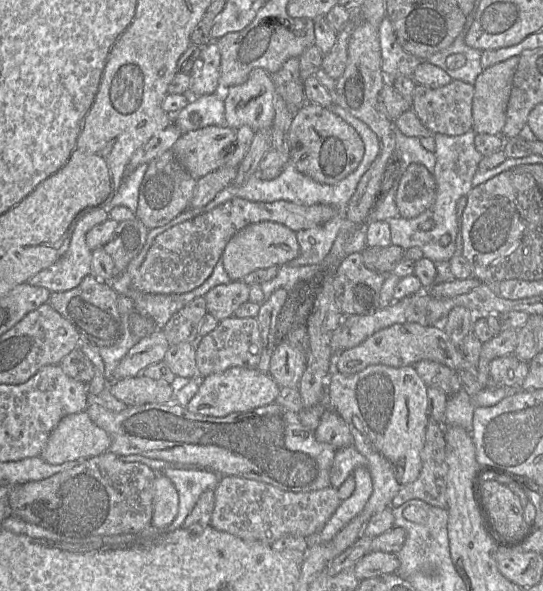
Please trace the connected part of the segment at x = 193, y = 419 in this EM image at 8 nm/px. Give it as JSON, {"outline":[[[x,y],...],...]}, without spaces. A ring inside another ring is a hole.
{"outline":[[[80,337],[77,348],[89,358],[95,370],[87,385],[86,412],[92,422],[109,435],[109,450],[116,455],[141,455],[179,468],[206,469],[219,476],[239,476],[290,492],[309,492],[331,486],[330,469],[337,449],[331,444],[318,442],[314,431],[301,423],[299,413],[276,402],[225,417],[193,414],[175,402],[149,403],[112,412],[96,401],[110,384],[104,375],[99,347]]]}

